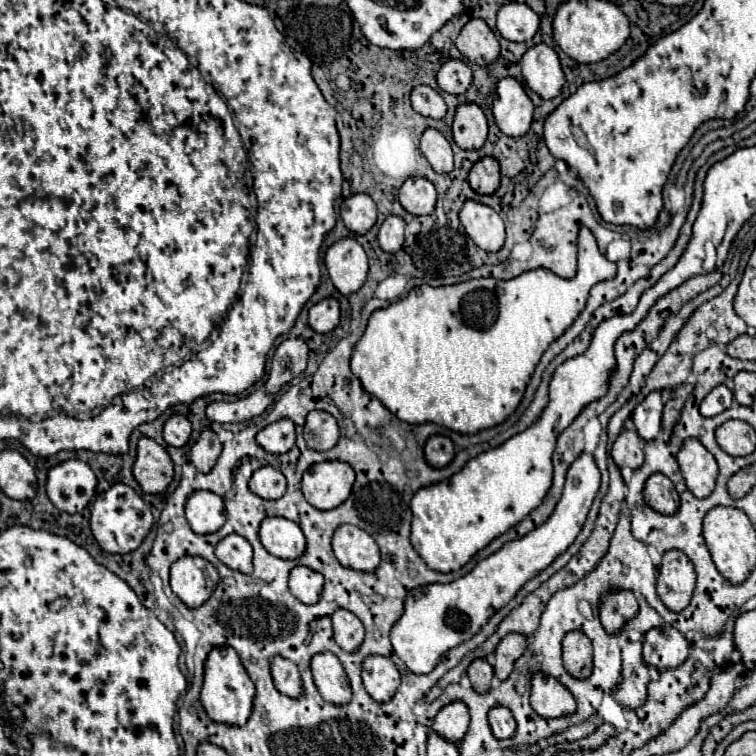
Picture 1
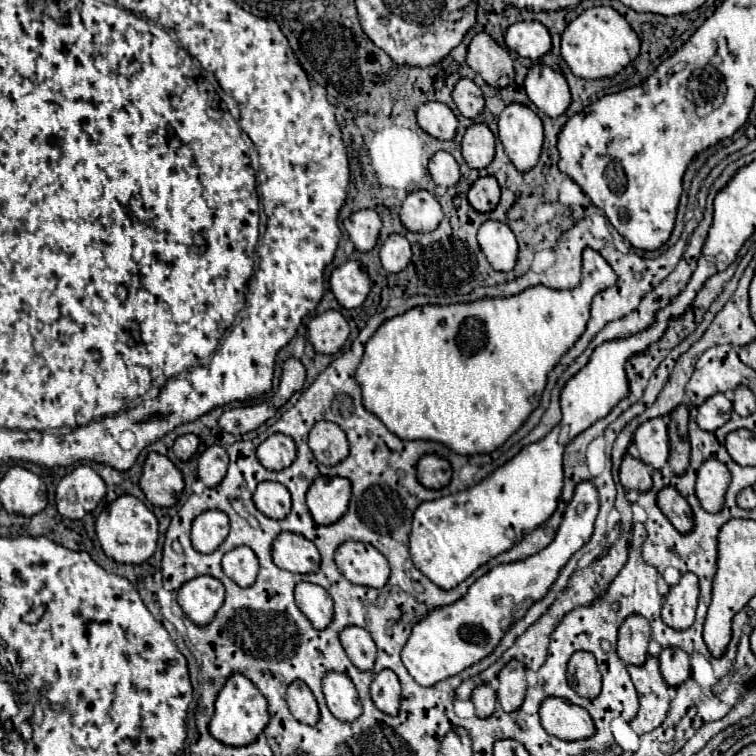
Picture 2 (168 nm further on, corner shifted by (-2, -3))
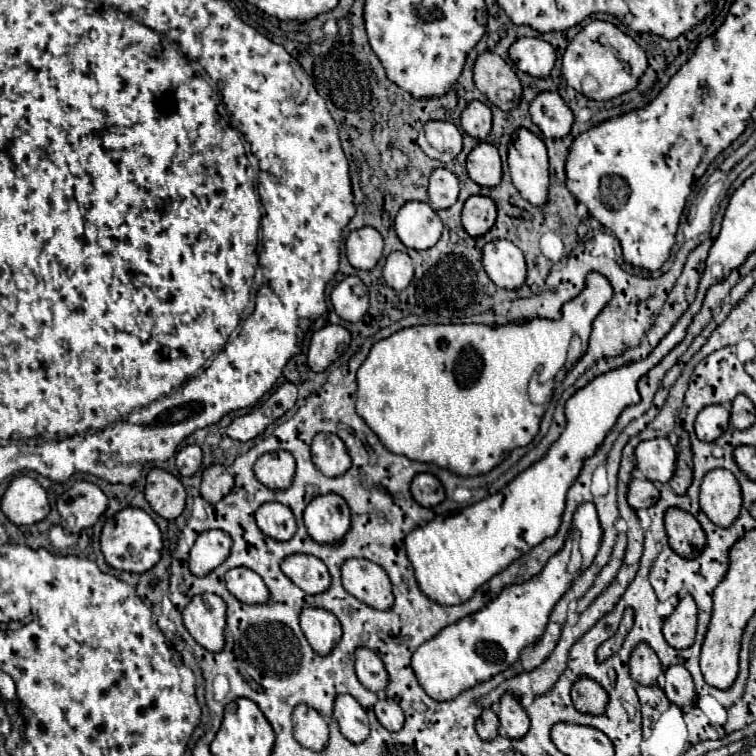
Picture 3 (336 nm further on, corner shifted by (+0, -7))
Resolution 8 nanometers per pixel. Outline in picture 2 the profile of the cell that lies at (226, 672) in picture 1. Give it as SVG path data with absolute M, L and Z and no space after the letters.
M235 674L227 680L227 684L217 696L215 714L209 724L209 732L215 740L223 742L225 746L241 748L241 746L249 746L251 742L255 742L259 734L265 730L267 722L269 722L269 712L267 712L265 696L251 684L251 680Z

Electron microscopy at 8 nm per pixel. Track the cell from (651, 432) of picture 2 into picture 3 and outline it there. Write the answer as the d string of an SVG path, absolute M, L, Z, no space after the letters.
M667 438L643 440L635 448L635 464L651 482L667 482L675 472L675 448Z

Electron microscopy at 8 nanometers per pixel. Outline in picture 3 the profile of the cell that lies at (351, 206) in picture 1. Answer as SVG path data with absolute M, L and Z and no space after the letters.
M363 226L359 230L353 230L347 236L345 252L347 252L347 258L353 268L371 270L377 264L377 260L381 258L383 238L375 228Z

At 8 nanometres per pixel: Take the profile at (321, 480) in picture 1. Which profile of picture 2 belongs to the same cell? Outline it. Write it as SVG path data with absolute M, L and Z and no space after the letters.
M317 478L307 492L307 506L319 526L335 524L345 516L351 496L351 482L347 478Z

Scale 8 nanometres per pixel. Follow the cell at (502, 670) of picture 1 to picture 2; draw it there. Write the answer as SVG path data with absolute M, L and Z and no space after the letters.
M511 660L511 664L507 664L507 668L499 674L497 700L505 712L515 712L521 708L525 692L525 668L517 660Z

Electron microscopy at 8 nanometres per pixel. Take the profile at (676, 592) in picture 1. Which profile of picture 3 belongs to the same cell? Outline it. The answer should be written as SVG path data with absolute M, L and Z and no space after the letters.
M685 594L673 614L663 622L663 636L673 648L687 648L695 640L697 628L697 606L691 594Z

